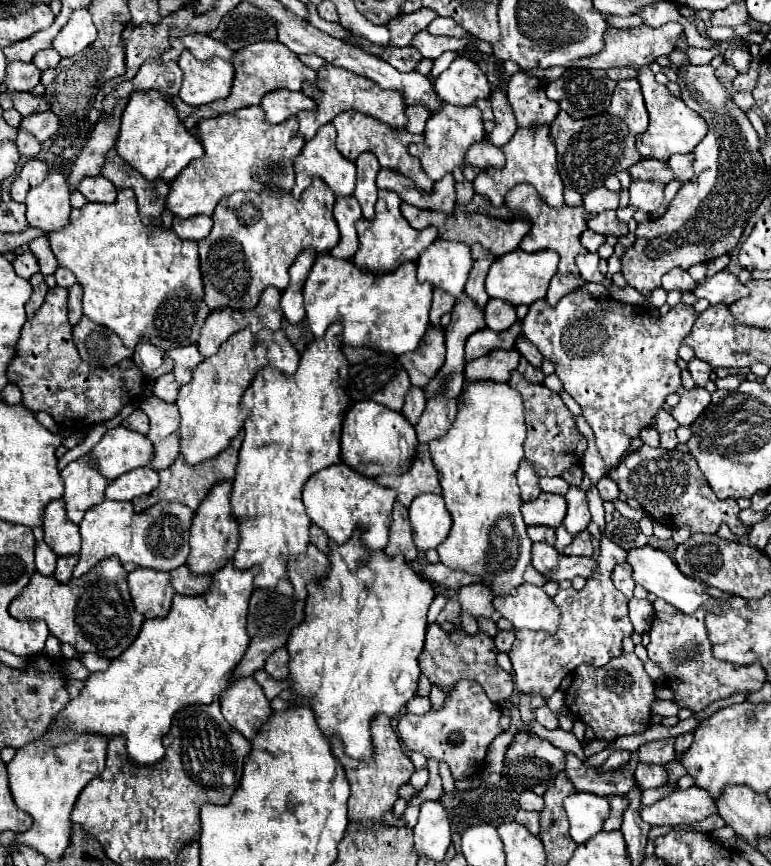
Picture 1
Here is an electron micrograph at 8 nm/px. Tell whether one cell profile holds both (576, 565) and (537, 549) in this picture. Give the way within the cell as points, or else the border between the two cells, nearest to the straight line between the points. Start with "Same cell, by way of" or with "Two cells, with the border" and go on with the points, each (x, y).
Two cells, with the border (552, 576), (553, 573), (557, 573), (558, 571), (559, 557), (562, 554)

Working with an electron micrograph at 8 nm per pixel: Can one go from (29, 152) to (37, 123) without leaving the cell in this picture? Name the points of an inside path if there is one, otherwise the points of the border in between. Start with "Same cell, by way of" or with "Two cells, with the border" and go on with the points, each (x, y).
Two cells, with the border (19, 129), (25, 130), (27, 133), (33, 134), (36, 137), (36, 140), (38, 140), (39, 143), (41, 143)

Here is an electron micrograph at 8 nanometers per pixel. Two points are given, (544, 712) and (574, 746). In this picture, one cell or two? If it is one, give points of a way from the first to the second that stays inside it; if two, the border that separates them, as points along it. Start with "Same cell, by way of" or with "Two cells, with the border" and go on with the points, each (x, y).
Two cells, with the border (536, 721), (538, 721), (542, 726), (544, 726), (544, 728), (547, 728), (548, 730), (555, 730), (559, 728)

